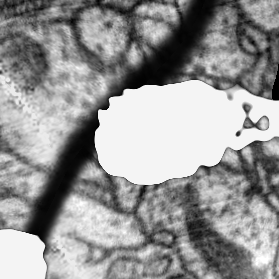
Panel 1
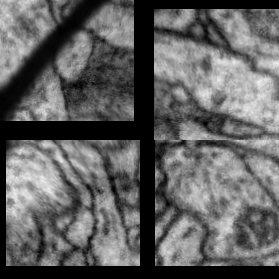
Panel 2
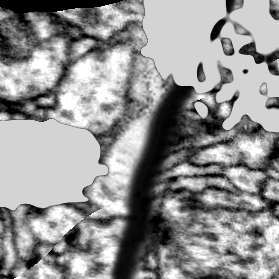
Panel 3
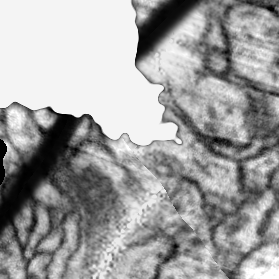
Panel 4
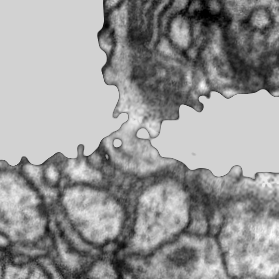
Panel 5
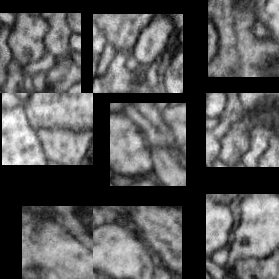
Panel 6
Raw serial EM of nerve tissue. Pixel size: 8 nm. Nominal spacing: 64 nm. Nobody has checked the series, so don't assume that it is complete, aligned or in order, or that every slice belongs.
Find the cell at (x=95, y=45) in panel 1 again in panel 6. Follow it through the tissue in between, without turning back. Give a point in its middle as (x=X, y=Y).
(x=152, y=42)

